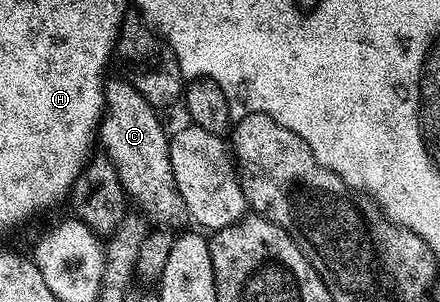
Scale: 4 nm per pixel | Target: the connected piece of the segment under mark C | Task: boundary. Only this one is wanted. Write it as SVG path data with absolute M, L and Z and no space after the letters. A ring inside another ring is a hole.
M130 83L111 86L110 104L106 109L106 116L102 121L102 145L108 148L110 161L116 166L116 173L127 196L137 201L154 220L160 223L163 217L172 217L176 209L183 210L184 200L180 197L180 188L176 186L174 171L172 170L172 157L168 153L169 134L164 134L160 121L156 118L157 110L152 106L138 90Z

